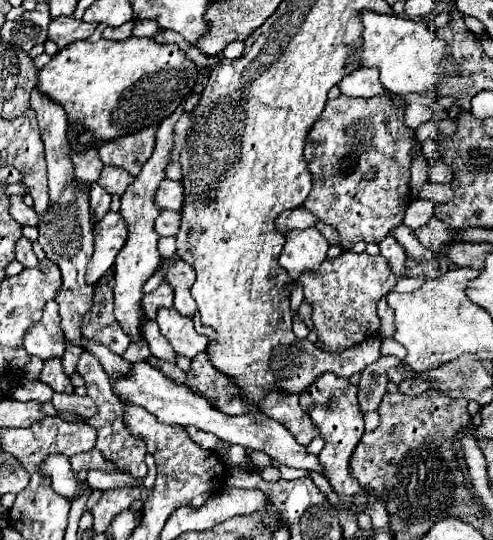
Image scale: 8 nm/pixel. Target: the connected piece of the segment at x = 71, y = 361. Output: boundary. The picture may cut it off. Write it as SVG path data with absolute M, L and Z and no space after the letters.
M68 345L66 347L66 353L62 357L62 363L64 363L64 371L66 371L68 377L72 377L76 373L76 365L78 365L80 355L82 355L80 347L74 347L74 345Z

